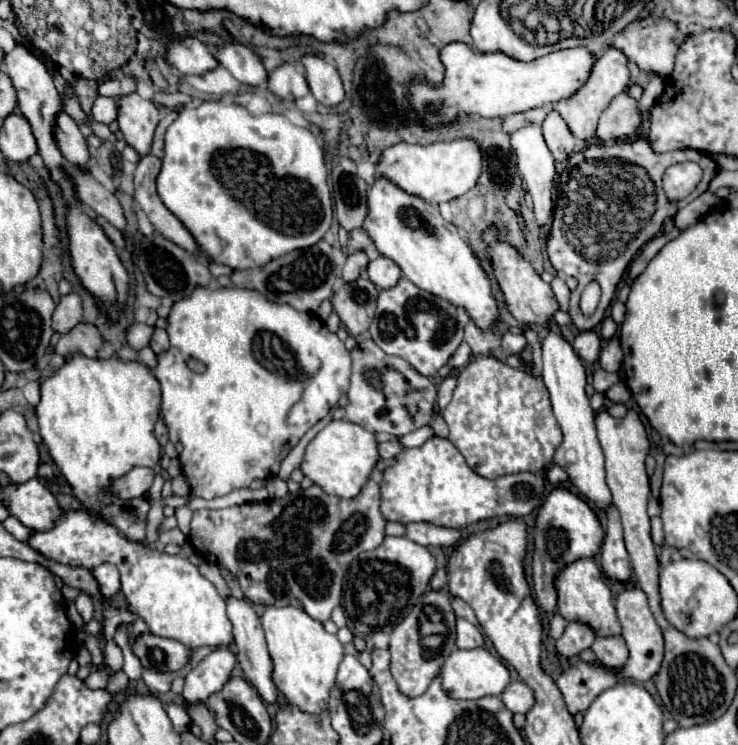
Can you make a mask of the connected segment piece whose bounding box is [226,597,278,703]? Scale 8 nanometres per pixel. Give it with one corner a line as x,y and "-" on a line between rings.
230,597
226,601
226,605
228,605
228,617
234,625
234,641
236,641
236,647
238,647
238,663
244,671
246,681
258,691
258,695
262,697
264,703
278,703
278,689
274,687
274,681
272,681
274,665
272,665
270,653
266,649
262,623
260,623
254,607
246,599
234,599
234,597

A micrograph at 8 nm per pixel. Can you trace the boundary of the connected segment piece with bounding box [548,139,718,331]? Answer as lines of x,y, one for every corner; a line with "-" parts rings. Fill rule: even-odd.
642,139
632,143
614,143
614,145
590,145
582,153
582,161
576,165
576,159
570,157
564,173
558,183
558,201
554,209
552,237
548,239
548,257
556,271
572,275
578,279
578,287
572,293
568,315
578,331
592,331
606,313
616,287
632,261
632,257
662,233
662,225
668,217
674,215
674,205
666,205
666,197
660,189
660,173
684,161
694,161
702,167
704,177
694,189
694,199
708,189
708,183
718,173
716,161
696,149
676,149
664,155
658,155
-
590,283
600,283
602,297
594,315
582,315
578,307
578,293

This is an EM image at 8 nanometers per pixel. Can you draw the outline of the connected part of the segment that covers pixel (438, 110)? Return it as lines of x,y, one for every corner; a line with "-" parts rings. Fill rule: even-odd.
450,43
440,51
440,57
446,67
446,77
440,87
422,85
422,81
410,85
414,113
418,113
422,121
430,121
430,125
450,123
460,111
478,113
482,117
506,117
568,99
588,81
594,65
594,55
586,47
562,49
530,63
522,63
504,53
482,55
474,53
464,43

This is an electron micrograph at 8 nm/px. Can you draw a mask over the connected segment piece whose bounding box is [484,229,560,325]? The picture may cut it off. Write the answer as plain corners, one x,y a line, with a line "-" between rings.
488,229
484,233
484,241
488,243
490,249
490,257
492,257
492,265
500,283
500,289
504,293
506,305
510,309
510,313
528,325
544,325
552,319
552,315
560,309
554,291
548,283
542,281
542,277
532,269
532,265
528,261
524,261
524,257
508,243
498,243
498,233
496,229

